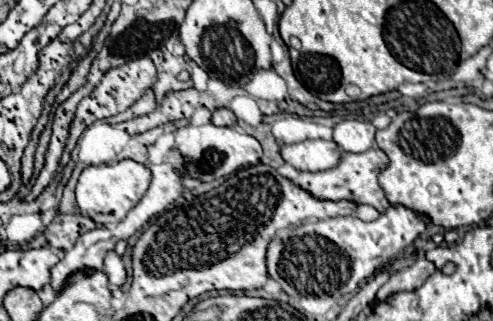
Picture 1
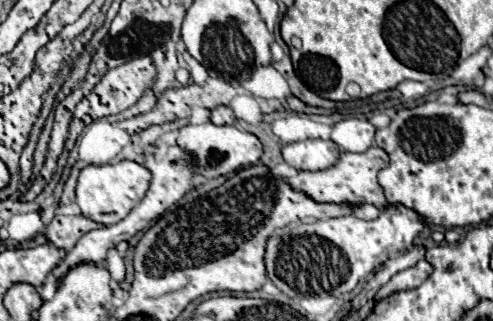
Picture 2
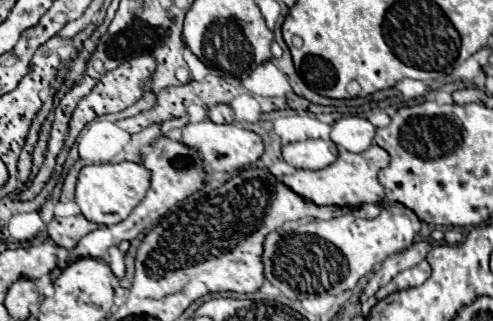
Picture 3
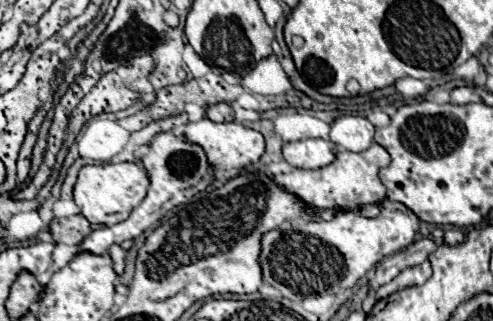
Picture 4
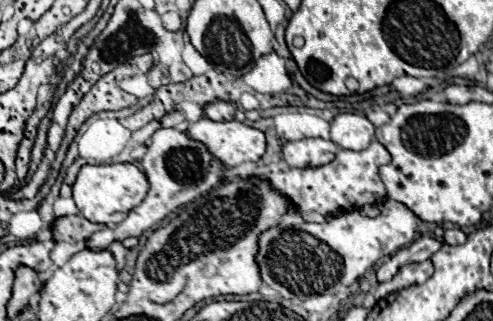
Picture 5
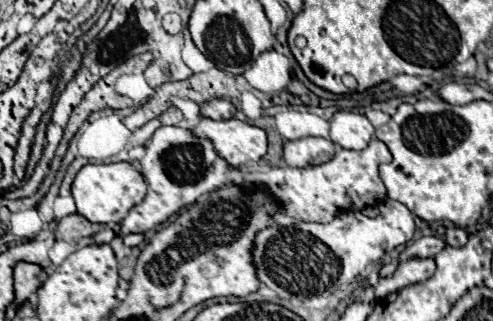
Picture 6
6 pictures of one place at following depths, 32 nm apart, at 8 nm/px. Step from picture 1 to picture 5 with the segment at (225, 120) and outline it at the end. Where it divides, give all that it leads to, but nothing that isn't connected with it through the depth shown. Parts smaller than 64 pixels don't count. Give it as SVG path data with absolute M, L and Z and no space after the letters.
M214 102L214 104L208 104L204 108L204 114L214 120L214 122L224 122L224 120L232 120L234 118L234 106L230 102Z

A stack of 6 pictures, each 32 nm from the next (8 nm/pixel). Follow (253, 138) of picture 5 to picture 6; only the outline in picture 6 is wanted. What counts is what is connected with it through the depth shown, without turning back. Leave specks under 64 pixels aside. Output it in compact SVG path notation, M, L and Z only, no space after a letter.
M202 118L194 128L194 136L212 140L216 154L222 156L230 166L240 166L250 160L260 160L266 154L266 132L262 128L250 126L242 120L210 120Z

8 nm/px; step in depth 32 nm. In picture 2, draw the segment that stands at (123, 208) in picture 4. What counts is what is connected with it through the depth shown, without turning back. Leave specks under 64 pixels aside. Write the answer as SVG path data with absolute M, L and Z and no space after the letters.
M122 160L120 164L102 164L102 166L86 166L80 172L78 186L76 186L76 204L80 206L82 214L98 224L112 226L118 224L128 216L128 212L144 198L148 184L150 184L150 172L138 162Z

